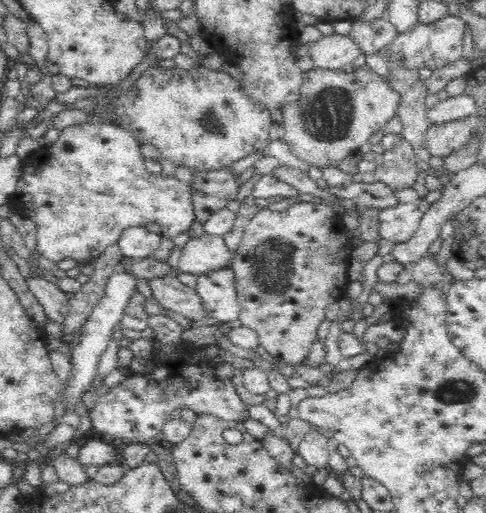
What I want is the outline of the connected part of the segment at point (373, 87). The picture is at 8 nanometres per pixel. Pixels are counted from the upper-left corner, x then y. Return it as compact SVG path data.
M364 65L345 73L342 70L327 71L313 68L301 83L301 97L295 105L282 109L282 141L300 161L322 169L338 169L348 154L354 153L364 143L375 140L385 125L395 117L398 109L398 94L392 91L384 79Z

